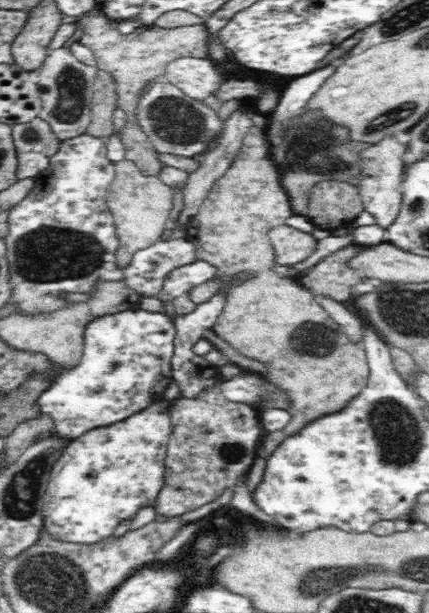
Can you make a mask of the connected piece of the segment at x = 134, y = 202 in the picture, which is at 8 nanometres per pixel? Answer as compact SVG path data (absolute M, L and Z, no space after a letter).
M130 160L116 162L116 176L106 192L109 210L114 216L117 242L120 244L116 253L117 266L125 268L132 260L135 252L160 242L165 233L165 222L173 208L174 190L167 187L157 175L145 176L138 166Z

